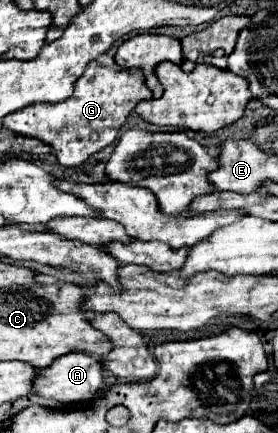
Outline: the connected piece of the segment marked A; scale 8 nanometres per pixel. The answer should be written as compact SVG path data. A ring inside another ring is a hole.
M68 353L52 363L52 367L46 367L38 373L34 391L46 399L72 405L72 403L88 403L94 399L94 395L100 391L104 381L104 367L98 359L92 355L80 355L80 353Z

